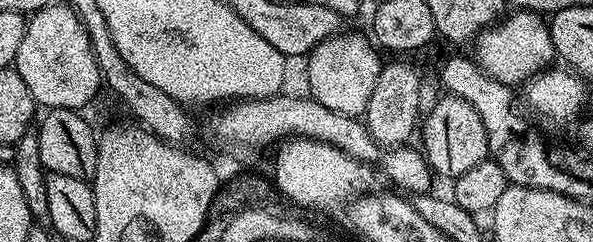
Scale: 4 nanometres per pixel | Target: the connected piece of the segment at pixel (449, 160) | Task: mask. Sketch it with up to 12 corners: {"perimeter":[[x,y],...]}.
{"perimeter":[[444,93],[422,119],[436,175],[461,177],[488,157],[471,102]]}

